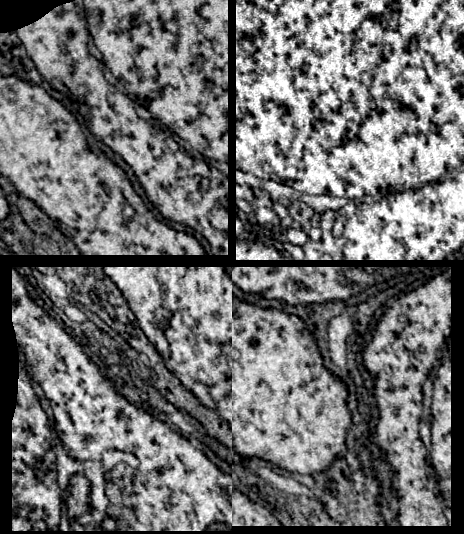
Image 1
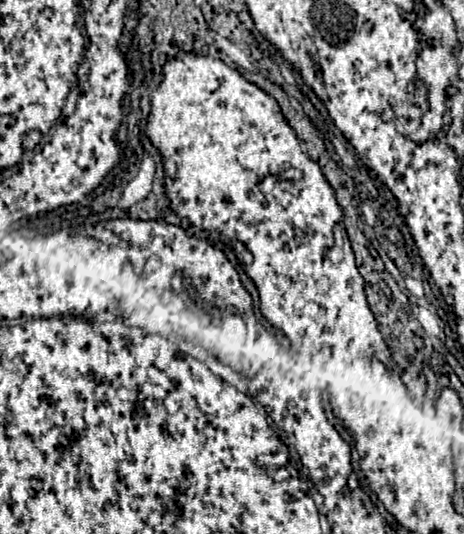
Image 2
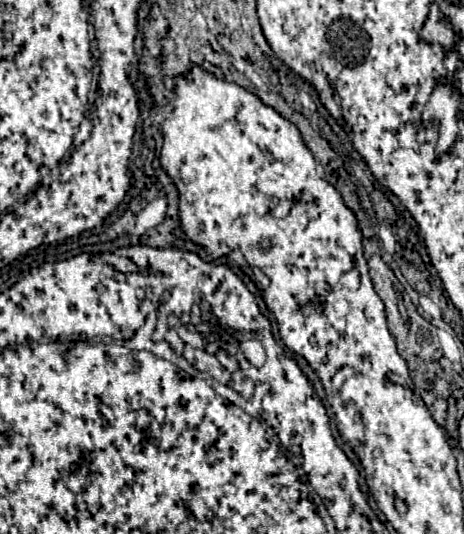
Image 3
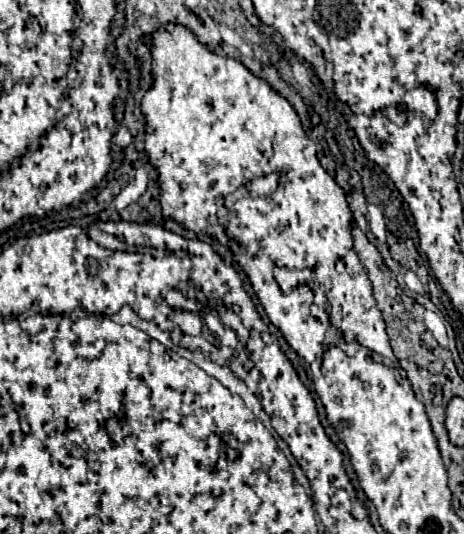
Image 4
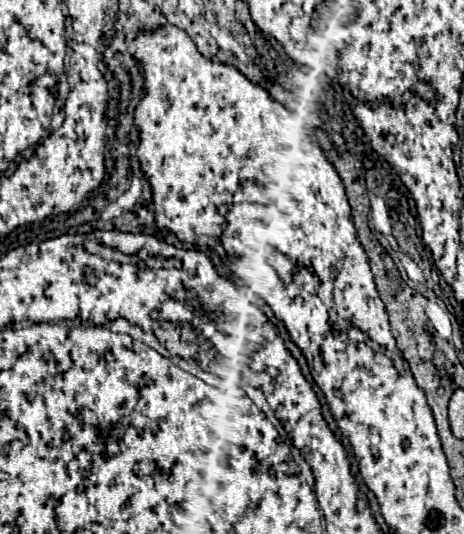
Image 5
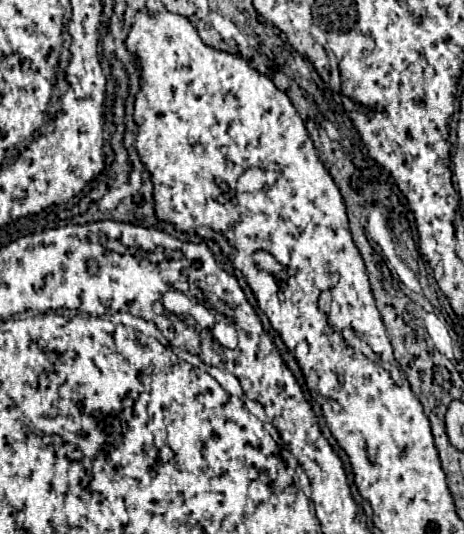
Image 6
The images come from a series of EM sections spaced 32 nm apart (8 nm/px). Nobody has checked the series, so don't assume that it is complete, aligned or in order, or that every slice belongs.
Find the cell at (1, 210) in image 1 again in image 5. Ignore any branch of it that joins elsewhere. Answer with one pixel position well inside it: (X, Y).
(463, 419)

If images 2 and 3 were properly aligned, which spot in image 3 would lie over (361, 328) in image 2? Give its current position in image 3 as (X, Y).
(381, 351)

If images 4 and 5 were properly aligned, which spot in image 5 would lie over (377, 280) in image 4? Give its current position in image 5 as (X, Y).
(380, 271)

